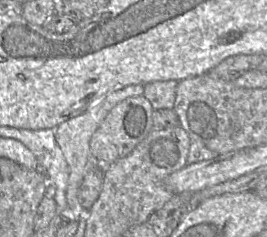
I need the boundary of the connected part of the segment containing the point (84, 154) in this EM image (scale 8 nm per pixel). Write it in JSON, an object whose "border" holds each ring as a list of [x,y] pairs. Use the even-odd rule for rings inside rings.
{"border":[[[129,85],[114,89],[107,93],[101,100],[87,108],[83,113],[54,128],[55,140],[60,147],[69,168],[69,178],[66,189],[67,213],[73,216],[74,219],[79,221],[83,209],[78,201],[78,190],[83,181],[86,166],[90,160],[90,139],[93,133],[97,130],[111,109],[118,103],[129,97],[143,95],[143,93],[144,85]]]}

